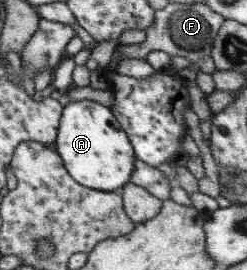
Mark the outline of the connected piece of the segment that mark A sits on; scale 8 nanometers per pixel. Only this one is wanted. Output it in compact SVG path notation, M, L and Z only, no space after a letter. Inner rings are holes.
M91 100L70 101L61 109L57 133L52 148L78 184L94 190L117 192L129 180L135 154L125 132L108 107Z

